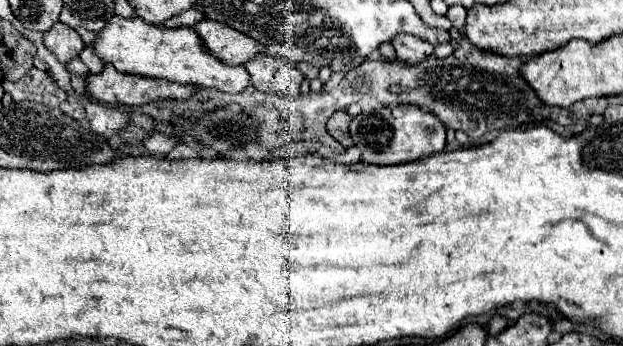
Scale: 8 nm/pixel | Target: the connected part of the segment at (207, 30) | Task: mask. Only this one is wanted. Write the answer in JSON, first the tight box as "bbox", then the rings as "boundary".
{"bbox":[193,18,265,66],"boundary":[[[205,18],[193,28],[201,36],[205,48],[209,48],[209,52],[213,52],[219,60],[223,60],[229,66],[243,66],[243,62],[257,58],[265,50],[265,46],[255,42],[251,36],[237,32],[221,22]]]}

